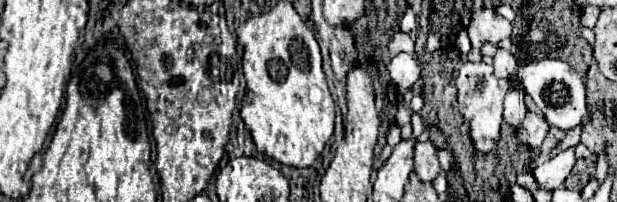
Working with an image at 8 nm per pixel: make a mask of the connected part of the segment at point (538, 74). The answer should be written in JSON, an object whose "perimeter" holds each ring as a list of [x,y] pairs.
{"perimeter":[[[543,59],[539,63],[529,63],[519,69],[521,83],[531,95],[531,99],[537,103],[537,107],[543,111],[549,125],[559,127],[563,131],[569,131],[577,125],[581,125],[587,107],[585,107],[585,85],[575,73],[573,67],[569,67],[565,61],[559,59]]]}

